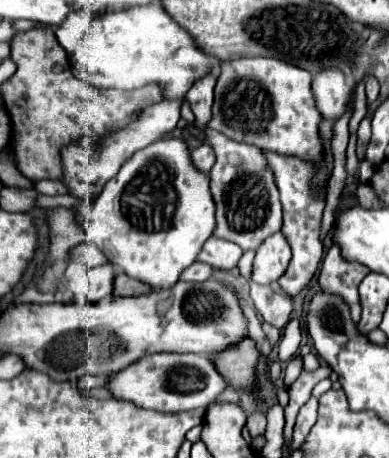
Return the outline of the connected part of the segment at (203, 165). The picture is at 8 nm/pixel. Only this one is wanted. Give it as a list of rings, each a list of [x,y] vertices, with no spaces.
[[[200,145],[200,147],[196,147],[196,149],[192,151],[190,157],[192,157],[192,163],[194,163],[194,167],[196,167],[198,171],[208,173],[210,167],[214,165],[214,151],[212,151],[208,145]]]

